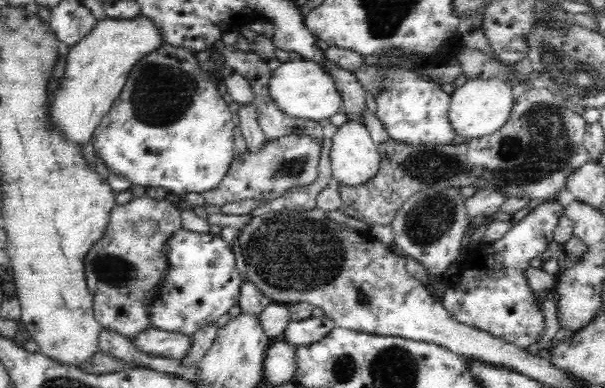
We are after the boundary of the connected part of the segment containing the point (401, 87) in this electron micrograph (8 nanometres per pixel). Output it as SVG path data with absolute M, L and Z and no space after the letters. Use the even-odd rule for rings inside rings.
M389 69L384 80L384 91L380 92L372 104L376 116L381 120L391 139L400 144L451 144L455 137L454 129L448 118L451 95L441 91L441 85L423 81L415 71L409 69Z

